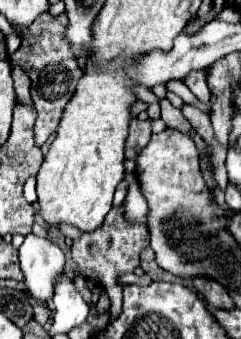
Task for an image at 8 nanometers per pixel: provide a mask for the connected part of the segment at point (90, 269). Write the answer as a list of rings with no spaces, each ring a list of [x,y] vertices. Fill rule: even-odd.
[[[114,207],[108,215],[106,221],[90,231],[90,233],[82,233],[80,229],[74,229],[72,225],[60,225],[62,233],[68,235],[74,243],[72,243],[72,257],[80,267],[80,275],[100,283],[104,287],[104,291],[108,293],[112,305],[110,305],[110,321],[118,317],[118,313],[122,311],[122,285],[118,285],[118,277],[134,271],[140,265],[140,251],[148,245],[148,227],[142,223],[128,223],[124,219],[124,207]]]

